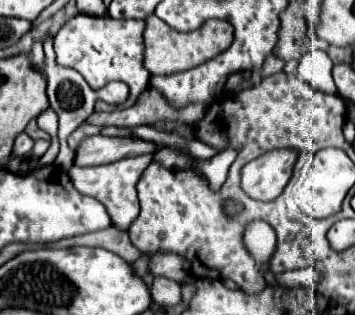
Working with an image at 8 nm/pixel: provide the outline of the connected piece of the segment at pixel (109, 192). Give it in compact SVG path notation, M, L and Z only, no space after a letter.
M150 153L138 155L138 157L124 157L120 161L96 165L96 167L72 167L68 171L68 177L76 191L80 191L82 195L94 197L96 201L100 201L106 207L106 211L112 219L112 227L128 231L128 227L132 225L132 221L137 218L140 211L136 181L140 179L144 167L148 167L152 161L154 161L154 155L150 155Z

